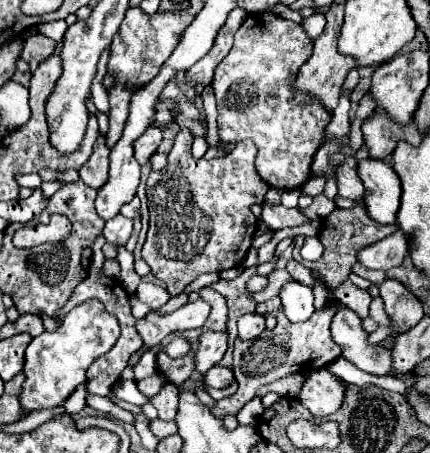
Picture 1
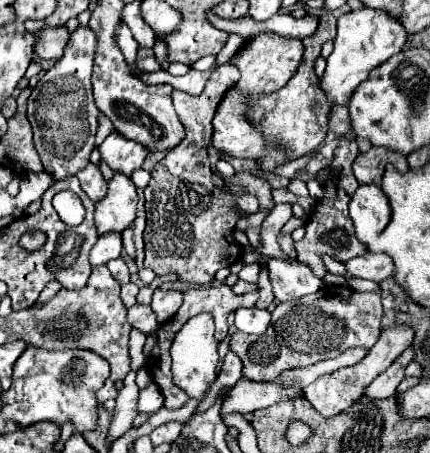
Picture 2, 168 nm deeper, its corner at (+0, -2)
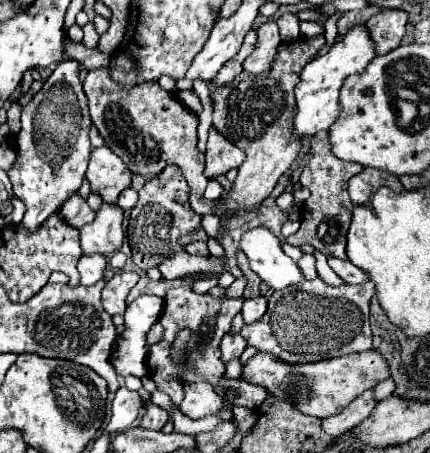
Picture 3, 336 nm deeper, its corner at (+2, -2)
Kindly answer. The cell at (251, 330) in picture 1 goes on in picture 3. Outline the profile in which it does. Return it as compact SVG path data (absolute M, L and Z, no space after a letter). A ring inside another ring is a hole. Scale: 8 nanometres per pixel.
M257 296L257 298L249 298L243 302L243 318L245 322L255 322L259 320L267 310L267 298L265 296Z

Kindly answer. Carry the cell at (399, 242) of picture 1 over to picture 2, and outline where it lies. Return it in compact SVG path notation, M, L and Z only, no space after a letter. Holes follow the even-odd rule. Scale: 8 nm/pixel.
M365 252L359 258L351 258L345 266L357 278L365 278L365 280L373 280L373 282L391 278L395 272L395 264L391 262L391 256L375 254L375 252Z

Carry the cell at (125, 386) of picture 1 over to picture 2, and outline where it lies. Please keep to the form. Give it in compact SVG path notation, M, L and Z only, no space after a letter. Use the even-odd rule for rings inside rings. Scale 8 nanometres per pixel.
M151 382L147 388L141 390L139 394L139 412L145 414L153 414L163 406L163 394L159 390L159 386L155 386L155 382Z

